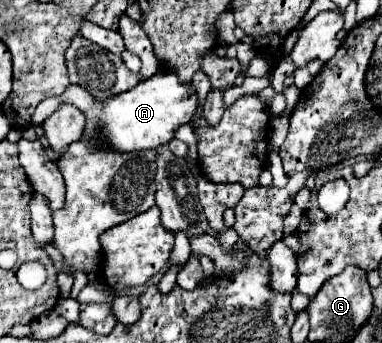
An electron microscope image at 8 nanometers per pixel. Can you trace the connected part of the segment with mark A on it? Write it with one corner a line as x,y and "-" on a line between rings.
159,71
147,81
143,81
141,85
133,87
131,91
125,91
109,99
93,99
93,95
89,95
79,85
69,85
63,91
63,95
49,97
37,105
31,117
31,125
39,127
43,119
56,111
61,103
73,103
85,113
87,123
85,123
83,139
89,145
103,145
113,151
133,153
133,151
155,149
161,143
167,143
169,139
173,139
175,129
191,121
197,109
197,93
193,87
185,87
175,75
167,71

